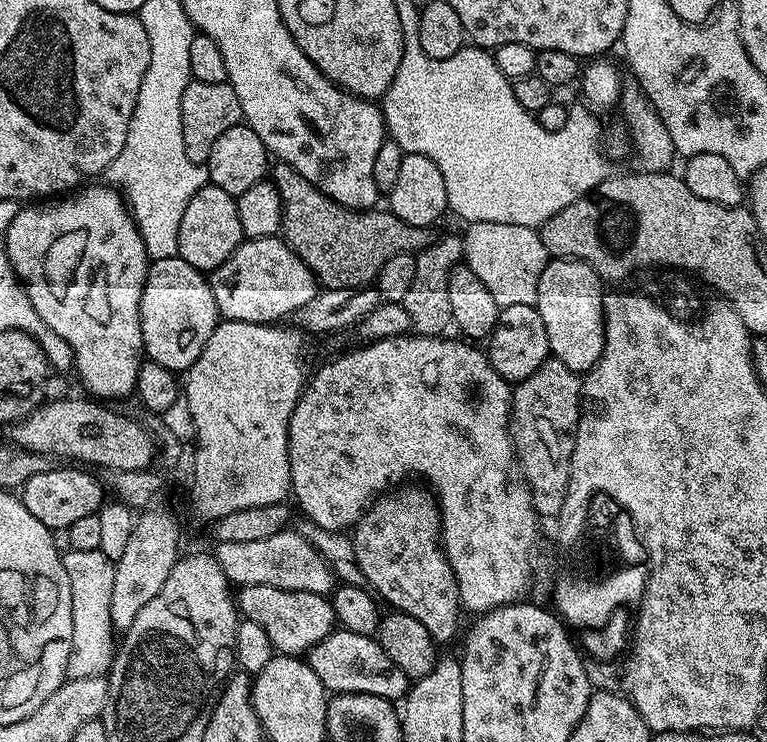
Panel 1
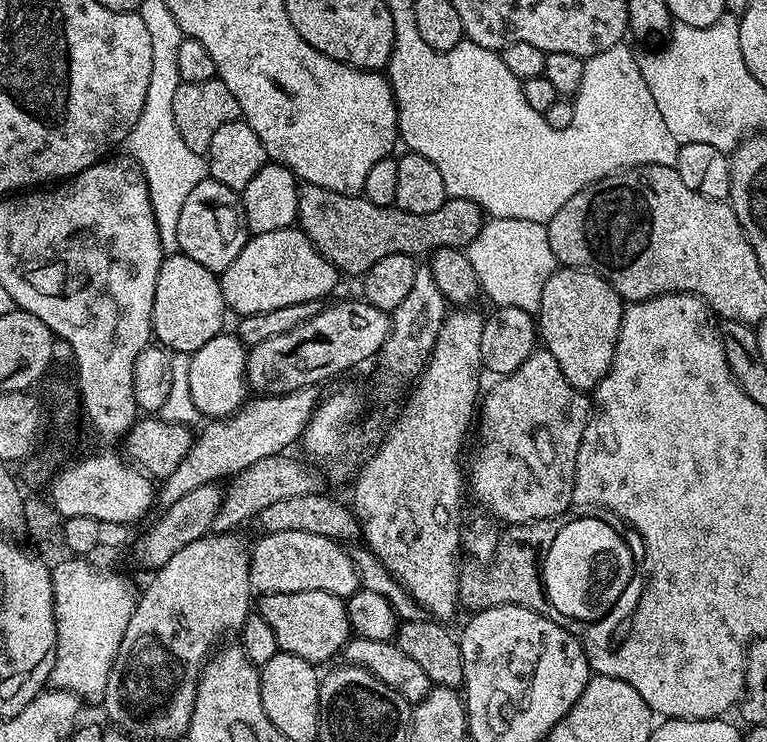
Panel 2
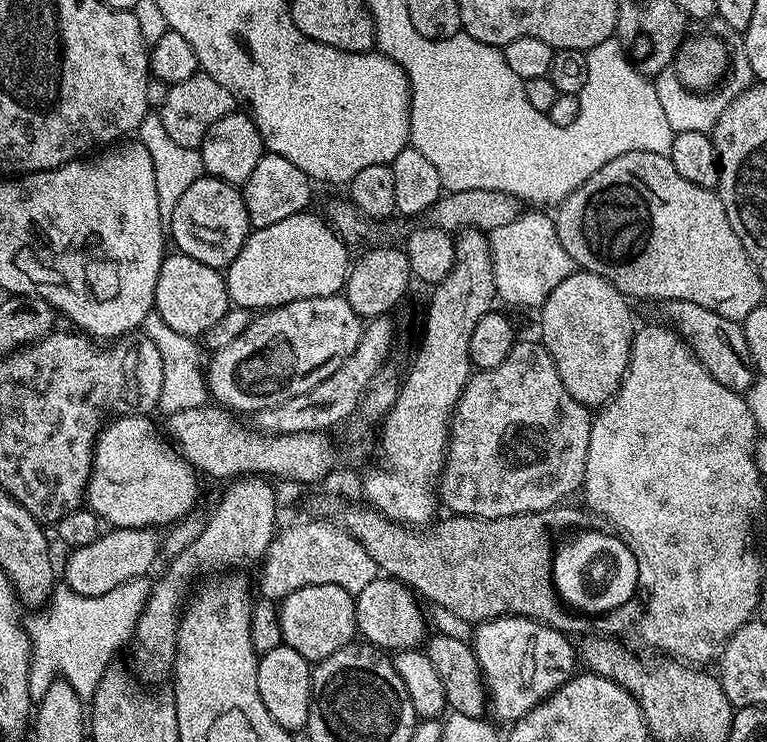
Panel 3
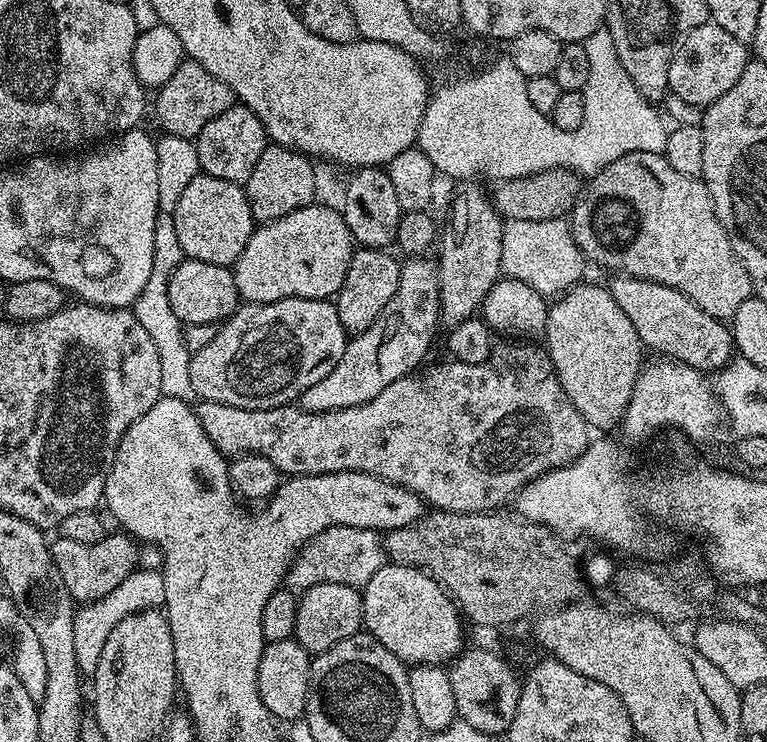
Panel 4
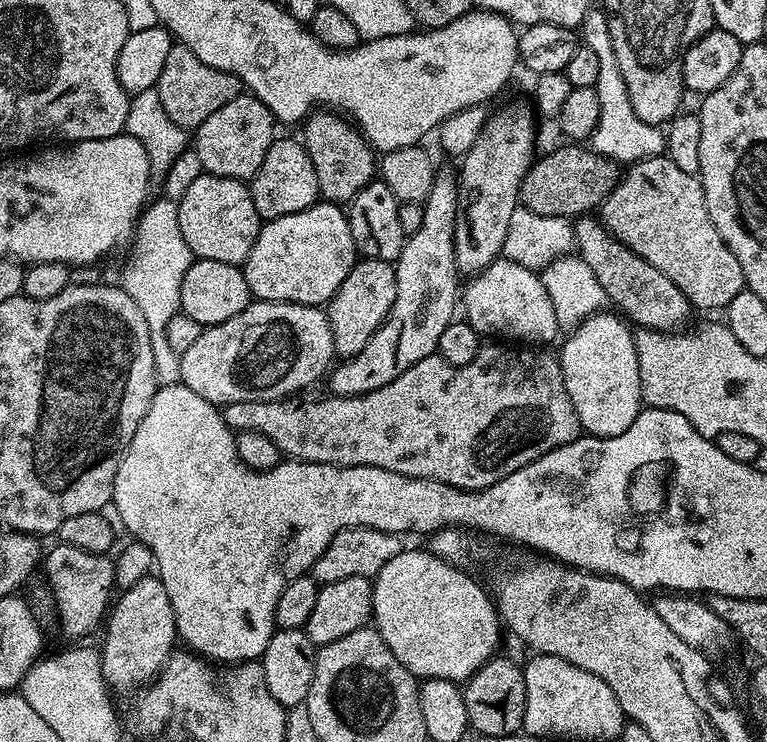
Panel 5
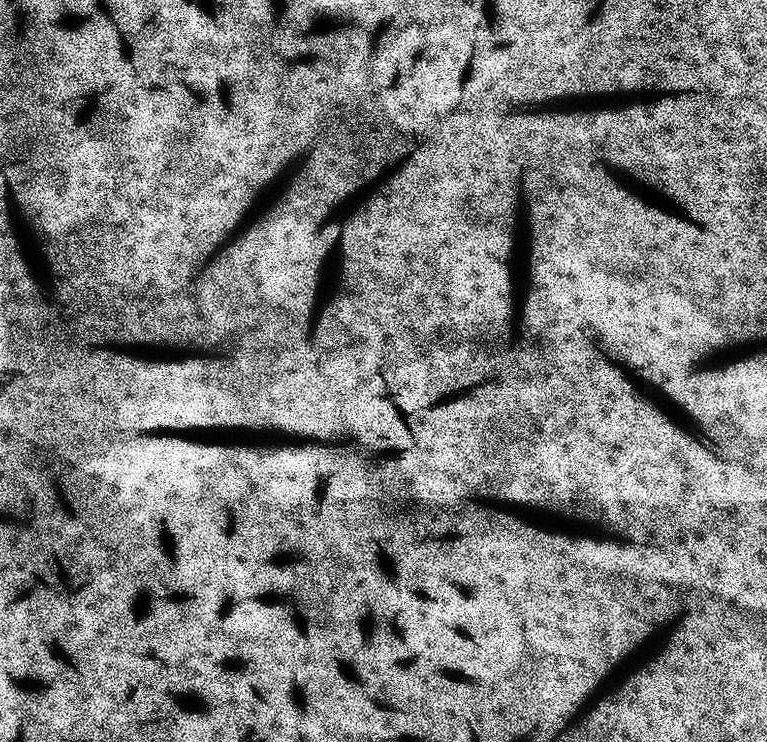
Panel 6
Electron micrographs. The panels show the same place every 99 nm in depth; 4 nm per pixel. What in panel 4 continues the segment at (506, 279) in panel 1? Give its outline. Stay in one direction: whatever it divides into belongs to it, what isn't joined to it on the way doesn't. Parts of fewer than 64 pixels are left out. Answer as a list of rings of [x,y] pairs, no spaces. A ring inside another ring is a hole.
[[[567,219],[542,222],[510,220],[505,223],[500,270],[507,279],[524,282],[541,296],[552,298],[581,283],[585,279],[584,267],[586,267],[584,255],[574,242]]]

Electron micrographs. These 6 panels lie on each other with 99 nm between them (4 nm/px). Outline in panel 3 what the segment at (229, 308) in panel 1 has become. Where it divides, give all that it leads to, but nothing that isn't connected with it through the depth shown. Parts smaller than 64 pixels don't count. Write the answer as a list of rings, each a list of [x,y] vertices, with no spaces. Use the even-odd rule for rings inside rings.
[[[305,210],[290,218],[282,218],[282,222],[274,222],[274,226],[249,231],[248,240],[242,246],[242,250],[238,250],[238,258],[234,258],[234,262],[226,269],[228,298],[235,307],[267,310],[295,300],[309,300],[343,293],[350,267],[349,245],[340,239],[339,232],[331,223],[322,218],[319,220],[310,213],[311,211]]]

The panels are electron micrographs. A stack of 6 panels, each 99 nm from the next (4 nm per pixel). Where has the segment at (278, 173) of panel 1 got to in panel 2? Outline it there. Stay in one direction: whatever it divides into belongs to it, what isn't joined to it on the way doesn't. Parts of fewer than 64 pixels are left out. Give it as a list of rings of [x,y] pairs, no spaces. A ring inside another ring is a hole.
[[[300,184],[300,197],[298,198],[298,214],[296,215],[300,231],[305,232],[310,242],[318,249],[328,261],[336,267],[337,273],[348,276],[363,277],[364,273],[390,254],[406,254],[413,258],[420,255],[431,254],[440,247],[454,247],[467,249],[474,238],[478,238],[478,230],[486,223],[485,213],[480,207],[466,198],[449,198],[434,210],[434,214],[410,214],[398,207],[374,206],[374,202],[367,200],[364,195],[347,196],[337,194],[334,190],[326,190],[322,186],[313,184]]]

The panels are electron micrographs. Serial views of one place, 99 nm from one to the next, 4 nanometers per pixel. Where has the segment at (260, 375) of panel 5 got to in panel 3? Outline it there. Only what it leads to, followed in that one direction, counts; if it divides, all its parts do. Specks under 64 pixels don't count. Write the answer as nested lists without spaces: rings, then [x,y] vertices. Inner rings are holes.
[[[343,295],[319,296],[309,300],[295,300],[277,308],[270,308],[253,315],[246,330],[234,342],[211,353],[212,361],[206,364],[206,379],[211,399],[233,413],[255,414],[263,408],[273,408],[298,394],[306,394],[320,380],[330,378],[346,358],[354,354],[365,325],[362,318],[345,300]]]

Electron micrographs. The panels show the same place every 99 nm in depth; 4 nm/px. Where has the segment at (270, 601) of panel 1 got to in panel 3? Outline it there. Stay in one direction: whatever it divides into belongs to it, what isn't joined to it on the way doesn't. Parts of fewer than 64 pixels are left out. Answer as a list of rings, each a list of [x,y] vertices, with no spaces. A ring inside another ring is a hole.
[[[302,586],[302,590],[294,590],[294,594],[279,601],[278,607],[283,644],[298,650],[310,662],[330,658],[334,650],[342,650],[342,646],[357,639],[356,598],[342,590],[342,586]]]

